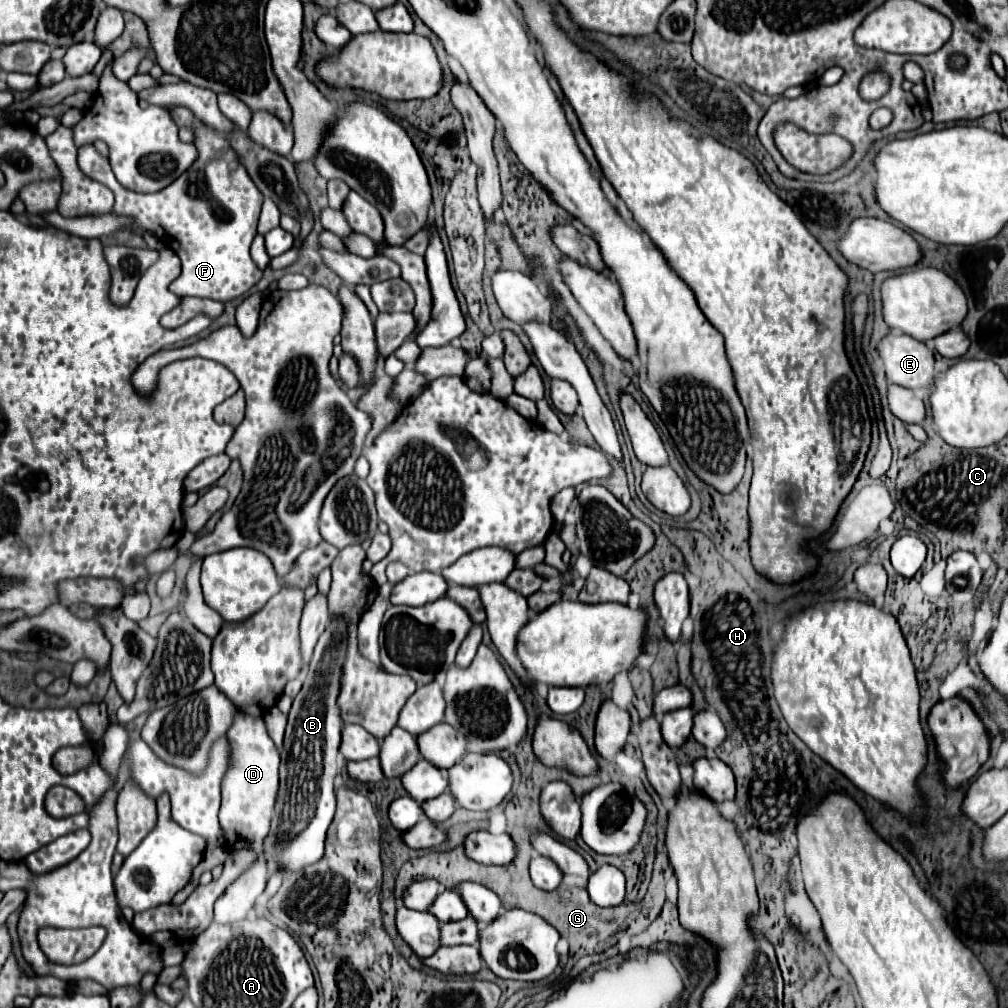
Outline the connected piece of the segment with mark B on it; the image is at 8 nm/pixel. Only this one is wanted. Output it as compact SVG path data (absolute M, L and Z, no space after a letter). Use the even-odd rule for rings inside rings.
M333 618L315 646L307 678L289 712L289 724L281 754L281 786L275 804L271 834L265 840L267 860L279 862L285 870L299 870L307 864L317 862L323 856L325 832L335 814L333 780L339 774L337 752L343 726L337 708L337 694L345 652L347 624L343 618Z

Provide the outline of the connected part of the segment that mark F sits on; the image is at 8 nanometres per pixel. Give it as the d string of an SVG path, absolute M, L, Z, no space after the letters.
M189 108L165 110L171 112L173 122L179 128L185 126L193 130L193 144L199 152L197 160L173 184L155 194L139 194L123 188L107 160L107 188L115 194L113 212L133 216L135 224L129 226L129 230L141 228L153 232L179 256L181 274L169 285L172 293L229 302L245 294L261 278L261 270L249 256L249 246L257 234L263 196L253 180L249 180L245 168L241 168L241 160L237 160L237 154L229 148L229 140L225 140L225 136L203 126Z

